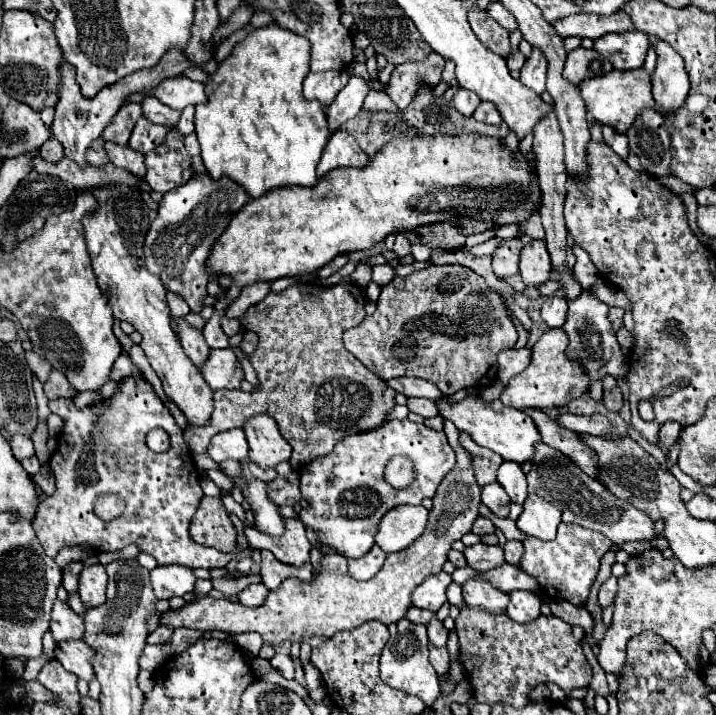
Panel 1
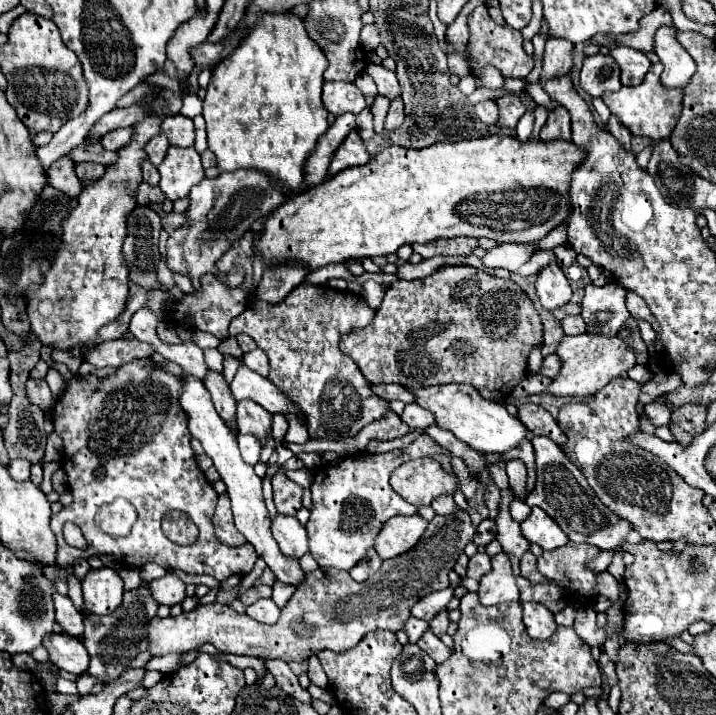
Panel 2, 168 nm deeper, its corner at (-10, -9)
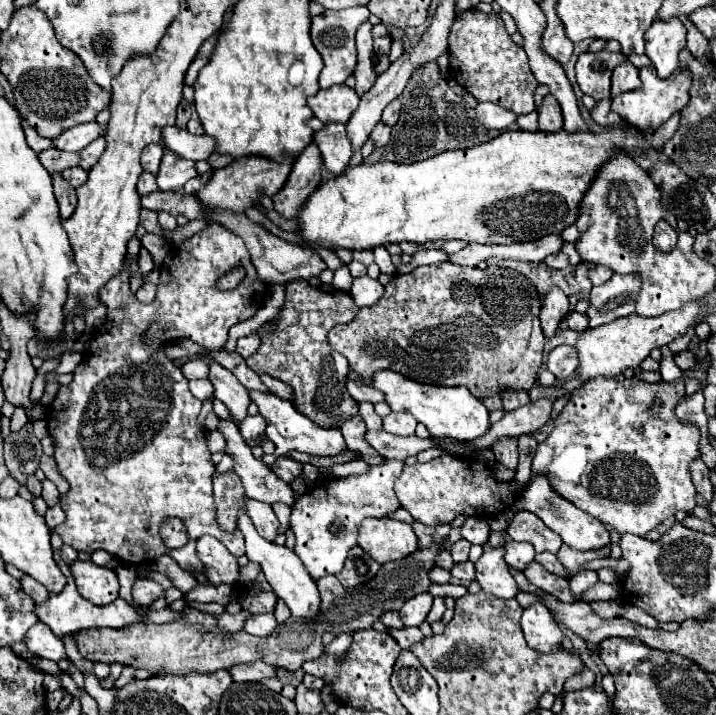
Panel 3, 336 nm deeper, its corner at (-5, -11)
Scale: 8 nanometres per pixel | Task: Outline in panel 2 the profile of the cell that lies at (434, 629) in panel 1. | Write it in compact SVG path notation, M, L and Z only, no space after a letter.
M444 610L444 612L440 612L440 614L430 622L430 630L432 630L436 636L442 636L442 634L446 634L448 624L450 624L450 620L448 620L448 612Z

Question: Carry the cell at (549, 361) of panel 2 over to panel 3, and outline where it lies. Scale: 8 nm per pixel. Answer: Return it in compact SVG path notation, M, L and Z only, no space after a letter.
M557 346L549 354L547 368L557 376L557 378L569 378L577 370L577 352L573 352L573 346Z

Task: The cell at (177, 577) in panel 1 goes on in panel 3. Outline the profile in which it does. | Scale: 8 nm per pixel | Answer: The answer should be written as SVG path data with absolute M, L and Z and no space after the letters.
M137 578L133 584L133 590L131 590L135 604L141 604L141 606L151 606L153 600L157 600L161 596L161 592L163 592L163 588L149 578Z

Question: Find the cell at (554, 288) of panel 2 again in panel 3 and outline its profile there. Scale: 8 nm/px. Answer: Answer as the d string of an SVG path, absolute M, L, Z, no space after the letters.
M551 288L549 294L543 300L541 314L539 314L545 338L553 338L555 336L555 330L559 328L561 320L567 316L567 312L569 312L567 296L559 288Z

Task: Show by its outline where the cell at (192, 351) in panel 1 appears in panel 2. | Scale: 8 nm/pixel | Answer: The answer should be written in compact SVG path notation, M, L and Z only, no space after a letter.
M208 370L208 374L204 376L204 384L206 384L208 392L212 394L212 402L218 410L218 414L236 432L236 400L230 394L230 388L224 380L224 374L216 372L216 370Z

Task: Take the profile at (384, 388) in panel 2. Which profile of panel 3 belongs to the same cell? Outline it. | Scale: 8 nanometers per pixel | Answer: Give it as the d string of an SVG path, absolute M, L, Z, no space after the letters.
M347 378L347 390L353 396L353 400L357 400L357 402L363 402L363 400L373 402L373 404L383 402L383 394L379 390L375 390L373 386L361 384L361 382L353 380L353 378Z

